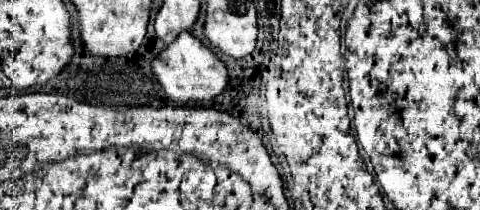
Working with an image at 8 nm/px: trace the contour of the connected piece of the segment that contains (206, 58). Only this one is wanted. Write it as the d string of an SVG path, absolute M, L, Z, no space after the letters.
M189 31L179 33L179 37L167 45L161 53L155 55L151 61L151 69L163 91L169 99L183 105L187 101L209 101L215 95L223 93L227 85L227 69L225 65L215 57L211 49L207 49L199 39L195 39Z

